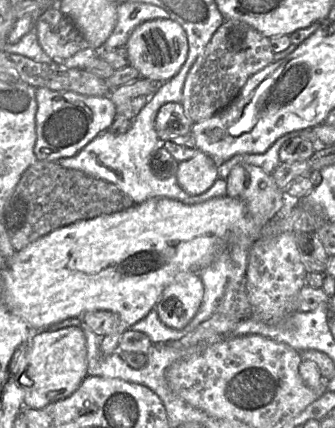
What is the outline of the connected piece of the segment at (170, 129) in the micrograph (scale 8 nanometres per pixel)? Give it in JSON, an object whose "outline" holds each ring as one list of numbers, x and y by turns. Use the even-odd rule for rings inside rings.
{"outline":[[181,103,164,104,155,118,155,130,161,142,176,136,190,135,193,124,186,116]]}

